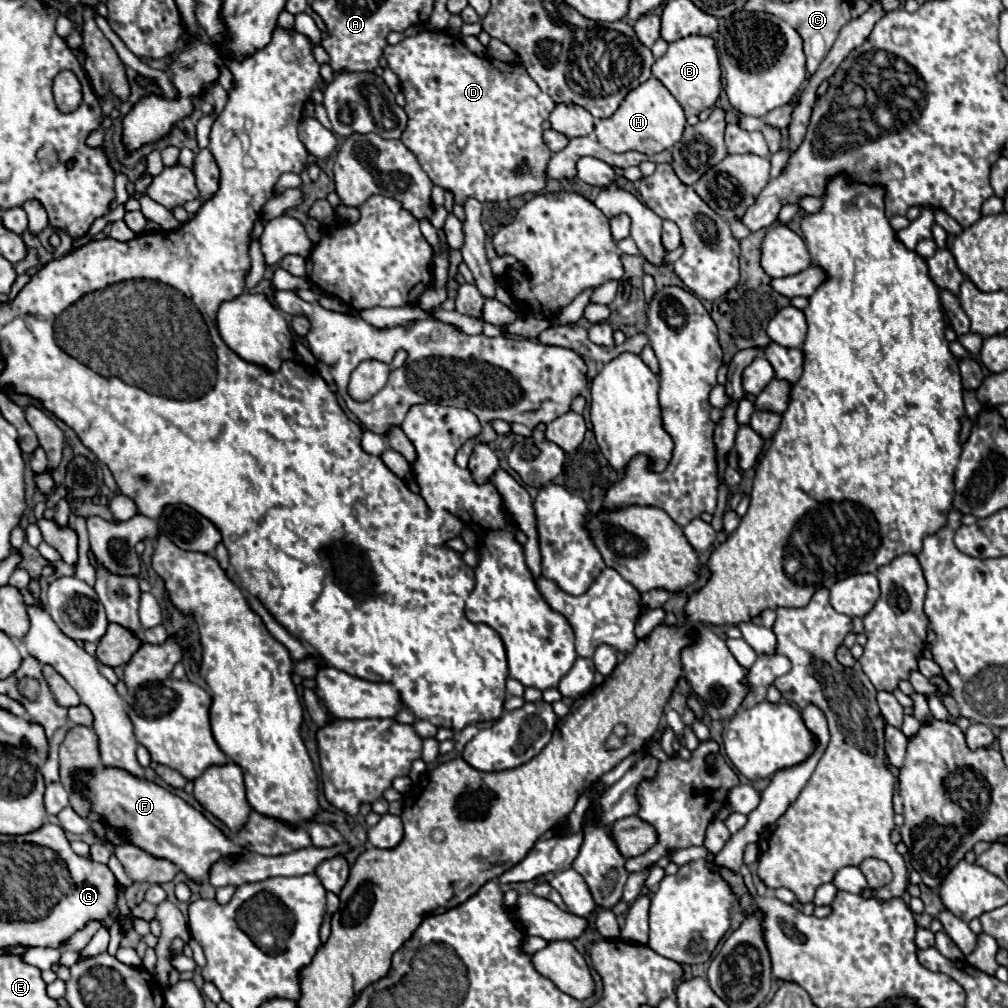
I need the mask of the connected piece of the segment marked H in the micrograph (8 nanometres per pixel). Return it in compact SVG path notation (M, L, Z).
M650 77L648 81L632 89L628 97L624 97L624 101L620 103L620 109L616 109L612 117L596 119L594 133L598 141L614 153L640 151L646 155L654 155L664 149L670 149L676 141L680 141L684 125L686 125L686 117L680 103L656 77Z

